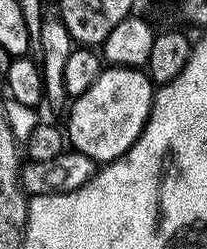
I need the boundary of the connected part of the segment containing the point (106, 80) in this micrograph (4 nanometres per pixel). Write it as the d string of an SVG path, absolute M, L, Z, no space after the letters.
M126 66L103 69L96 84L84 96L73 99L70 119L64 122L69 145L99 164L114 162L121 154L127 154L150 119L155 89L149 74L141 69L130 70Z

